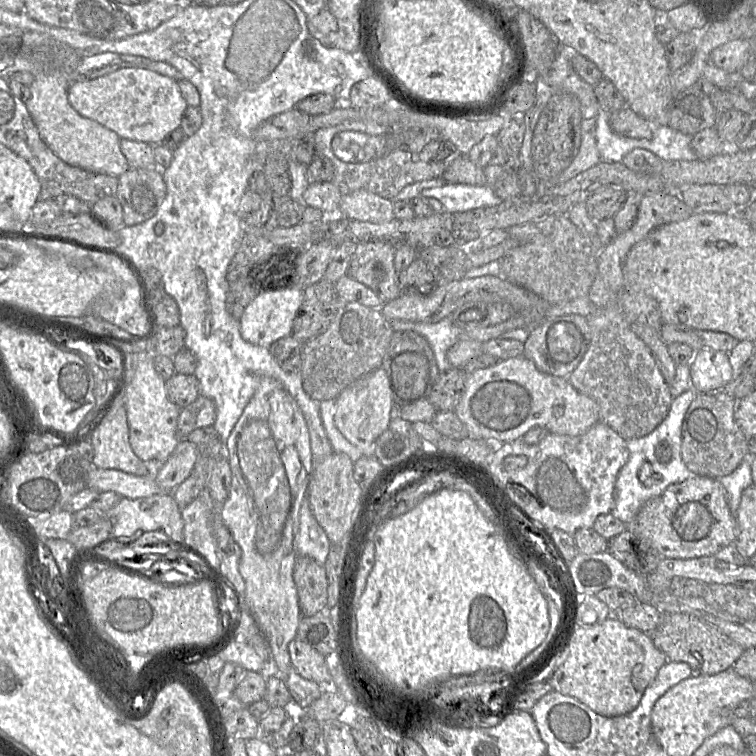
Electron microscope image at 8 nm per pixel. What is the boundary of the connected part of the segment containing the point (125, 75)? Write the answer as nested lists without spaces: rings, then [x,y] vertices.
[[[121,68],[110,74],[91,79],[77,79],[68,88],[70,105],[82,116],[97,121],[114,131],[122,139],[150,145],[159,144],[166,135],[179,128],[182,116],[188,107],[177,81],[166,75],[144,68]]]

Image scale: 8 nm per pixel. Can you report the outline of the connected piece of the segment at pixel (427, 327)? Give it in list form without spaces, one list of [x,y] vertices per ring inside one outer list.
[[[452,316],[435,323],[396,319],[391,320],[390,325],[393,331],[411,330],[425,337],[434,352],[439,372],[451,367],[447,351],[461,338],[461,330],[453,323]]]

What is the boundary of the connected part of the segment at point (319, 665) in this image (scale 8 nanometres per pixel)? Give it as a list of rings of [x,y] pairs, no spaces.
[[[293,639],[288,644],[288,652],[292,667],[301,677],[321,686],[331,684],[332,677],[324,655],[299,639]]]

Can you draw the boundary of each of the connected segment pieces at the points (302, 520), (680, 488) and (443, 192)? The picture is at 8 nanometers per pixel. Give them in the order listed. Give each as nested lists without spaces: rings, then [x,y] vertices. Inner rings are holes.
[[[306,492],[306,498],[300,508],[299,529],[296,535],[296,555],[311,557],[319,565],[324,565],[330,545],[326,533],[312,514]]]
[[[690,477],[681,483],[669,485],[663,493],[646,501],[626,527],[636,537],[645,540],[660,557],[677,559],[714,556],[722,548],[734,543],[738,536],[736,514],[729,508],[727,492],[717,479],[710,477]]]
[[[446,183],[440,187],[424,189],[420,197],[436,198],[442,203],[444,212],[448,213],[497,206],[503,201],[488,184],[473,186],[462,183]]]

